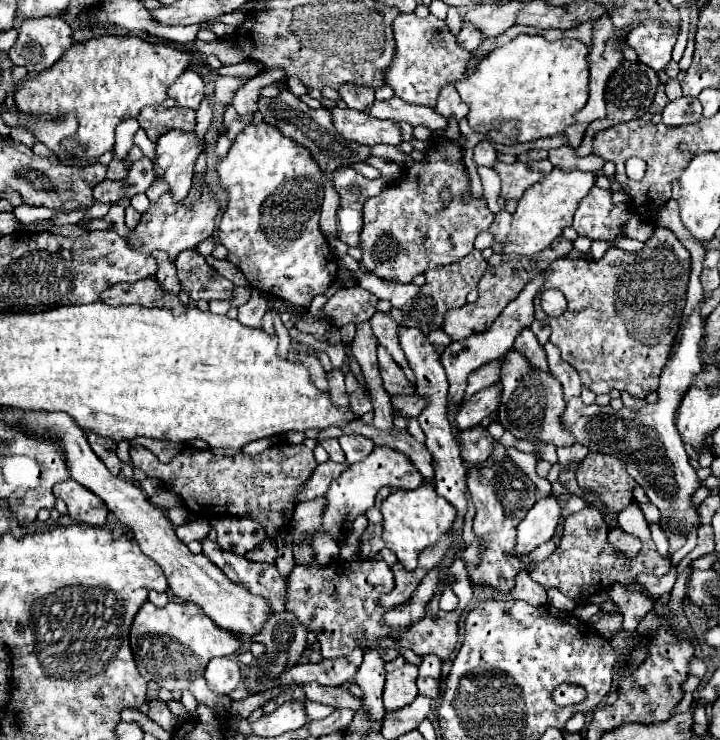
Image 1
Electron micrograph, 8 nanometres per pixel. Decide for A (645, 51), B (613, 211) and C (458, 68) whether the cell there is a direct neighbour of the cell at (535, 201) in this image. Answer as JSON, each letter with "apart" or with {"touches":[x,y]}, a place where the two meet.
{"A":"apart","B":{"touches":[579,203]},"C":"apart"}

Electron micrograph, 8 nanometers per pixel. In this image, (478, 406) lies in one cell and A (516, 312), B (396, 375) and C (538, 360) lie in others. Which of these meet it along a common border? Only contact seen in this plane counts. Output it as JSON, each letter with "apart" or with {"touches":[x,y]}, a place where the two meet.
{"A":{"touches":[454,417]},"B":"apart","C":"apart"}

